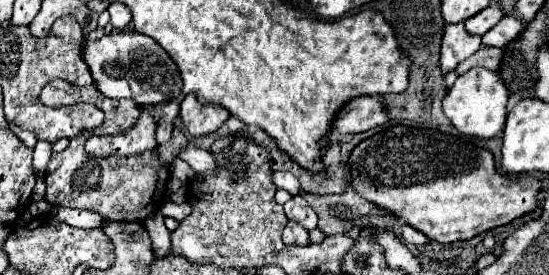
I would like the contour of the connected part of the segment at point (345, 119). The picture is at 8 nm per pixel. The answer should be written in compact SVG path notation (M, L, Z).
M356 97L334 119L334 133L362 133L390 121L378 97Z

